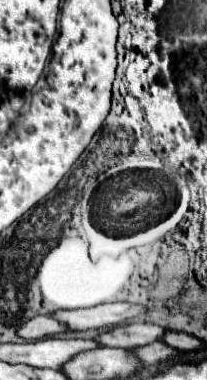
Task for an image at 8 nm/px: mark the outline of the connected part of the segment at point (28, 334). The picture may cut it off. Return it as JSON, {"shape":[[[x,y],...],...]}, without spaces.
{"shape":[[[35,316],[27,324],[19,328],[19,334],[25,340],[39,340],[47,336],[57,336],[57,334],[67,334],[71,332],[63,322],[51,318],[51,316]]]}

